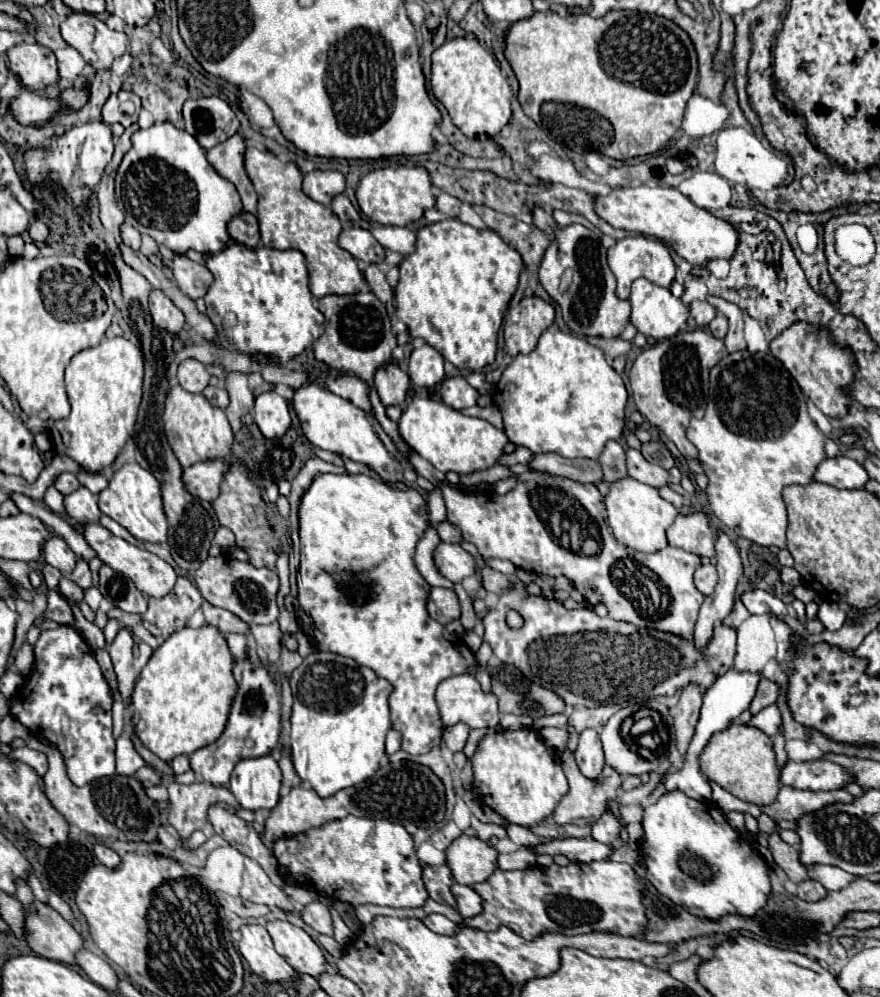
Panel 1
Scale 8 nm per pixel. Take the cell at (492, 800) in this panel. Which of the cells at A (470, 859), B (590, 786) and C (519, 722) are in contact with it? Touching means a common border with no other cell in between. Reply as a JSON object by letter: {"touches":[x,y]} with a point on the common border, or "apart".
{"A":"apart","B":{"touches":[567,785]},"C":{"touches":[516,729]}}

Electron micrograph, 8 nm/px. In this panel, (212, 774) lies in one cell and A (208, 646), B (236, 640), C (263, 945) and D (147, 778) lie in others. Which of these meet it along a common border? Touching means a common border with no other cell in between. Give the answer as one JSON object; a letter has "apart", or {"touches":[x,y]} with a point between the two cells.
{"A":{"touches":[228,712]},"B":{"touches":[243,658]},"C":"apart","D":"apart"}

